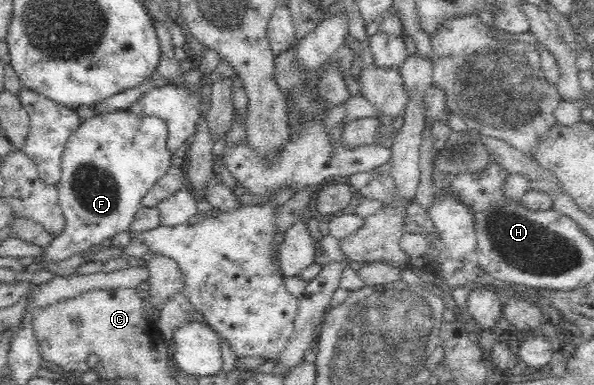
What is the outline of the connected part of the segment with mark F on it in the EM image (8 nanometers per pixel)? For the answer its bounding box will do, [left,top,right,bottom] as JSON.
[39,110,172,263]

